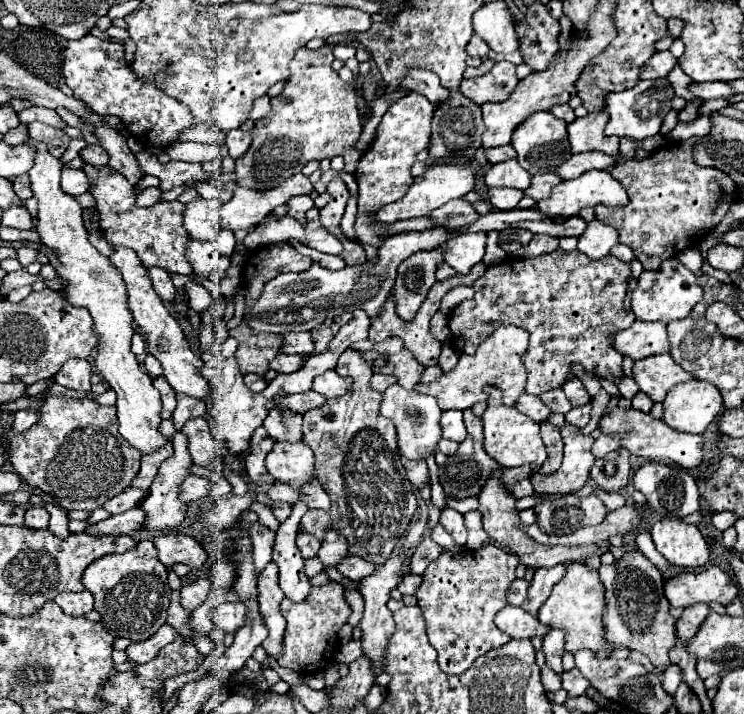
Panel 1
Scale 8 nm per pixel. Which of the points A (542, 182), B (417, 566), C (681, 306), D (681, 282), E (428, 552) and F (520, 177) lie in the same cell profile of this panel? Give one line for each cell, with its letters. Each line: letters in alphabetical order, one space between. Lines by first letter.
A
B E
C D
F

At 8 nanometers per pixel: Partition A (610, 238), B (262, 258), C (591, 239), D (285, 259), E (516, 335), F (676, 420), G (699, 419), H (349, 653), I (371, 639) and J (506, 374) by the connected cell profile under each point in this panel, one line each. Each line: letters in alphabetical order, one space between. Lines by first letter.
A C
B D
E J
F G
H
I

